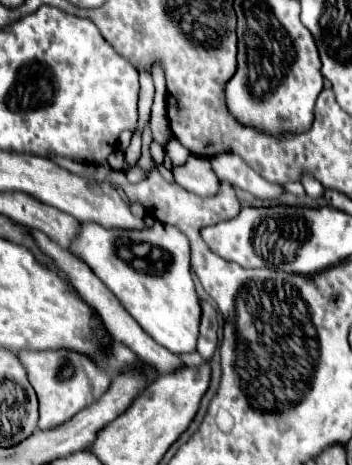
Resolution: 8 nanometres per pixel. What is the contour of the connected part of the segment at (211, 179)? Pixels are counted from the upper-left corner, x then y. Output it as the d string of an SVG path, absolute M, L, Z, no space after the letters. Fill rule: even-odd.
M189 155L187 163L173 167L173 179L187 191L197 193L197 195L215 195L219 189L219 179L211 169L207 157L199 157L199 155Z

